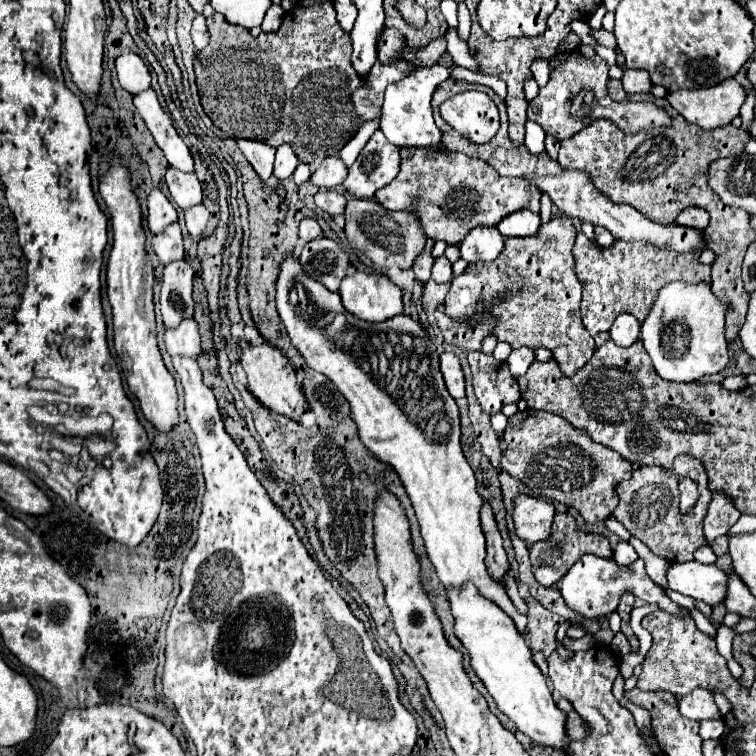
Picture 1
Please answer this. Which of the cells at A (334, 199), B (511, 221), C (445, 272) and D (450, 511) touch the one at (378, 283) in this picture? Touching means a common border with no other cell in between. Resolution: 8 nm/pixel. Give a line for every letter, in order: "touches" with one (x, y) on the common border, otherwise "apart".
A: apart
B: apart
C: apart
D: touches (361, 318)

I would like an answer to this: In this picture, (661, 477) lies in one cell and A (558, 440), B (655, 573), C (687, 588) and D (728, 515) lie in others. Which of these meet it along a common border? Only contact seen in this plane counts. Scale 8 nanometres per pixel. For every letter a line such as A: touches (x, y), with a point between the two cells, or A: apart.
A: touches (617, 492)
B: touches (650, 549)
C: touches (682, 562)
D: touches (704, 517)

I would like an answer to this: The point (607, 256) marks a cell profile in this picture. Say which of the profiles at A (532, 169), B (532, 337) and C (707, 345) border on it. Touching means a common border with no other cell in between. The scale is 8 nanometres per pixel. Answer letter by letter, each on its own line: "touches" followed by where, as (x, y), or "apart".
A: touches (657, 246)
B: touches (582, 288)
C: touches (667, 284)

